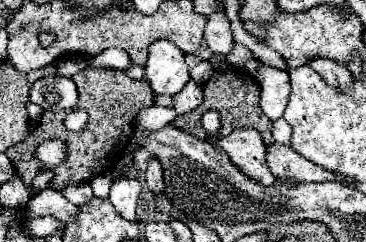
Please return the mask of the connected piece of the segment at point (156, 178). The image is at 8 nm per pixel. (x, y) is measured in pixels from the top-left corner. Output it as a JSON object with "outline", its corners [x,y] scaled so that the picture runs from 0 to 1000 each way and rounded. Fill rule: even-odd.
{"outline":[[[415,653],[404,669],[404,694],[399,694],[399,752],[404,752],[404,777],[415,793],[443,793],[448,785],[448,711],[443,711],[443,678],[432,653]]]}

